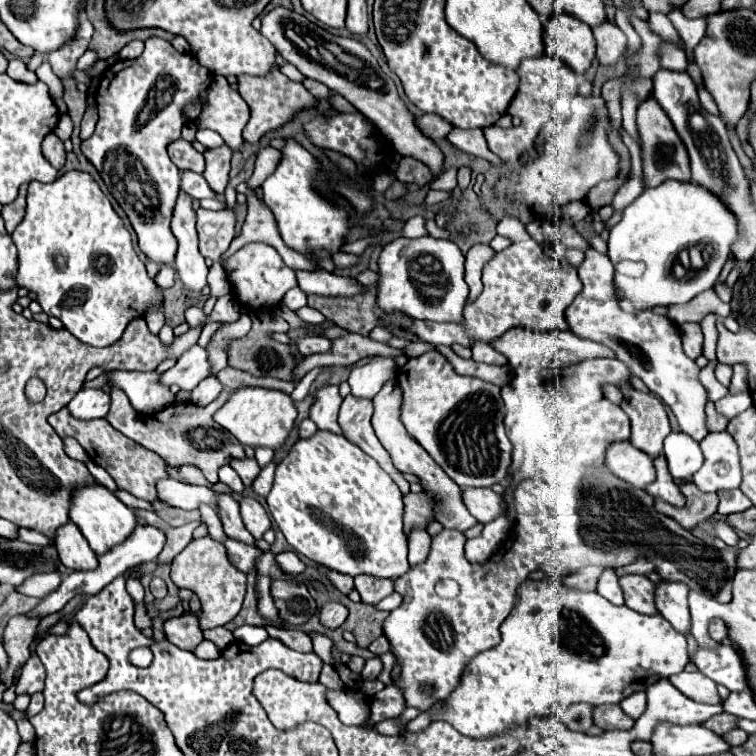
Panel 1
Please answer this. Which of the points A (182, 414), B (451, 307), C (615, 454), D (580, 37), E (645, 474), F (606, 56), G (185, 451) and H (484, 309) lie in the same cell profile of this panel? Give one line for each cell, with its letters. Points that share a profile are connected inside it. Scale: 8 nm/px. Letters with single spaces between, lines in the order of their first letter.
A G
B
C E
D
F
H

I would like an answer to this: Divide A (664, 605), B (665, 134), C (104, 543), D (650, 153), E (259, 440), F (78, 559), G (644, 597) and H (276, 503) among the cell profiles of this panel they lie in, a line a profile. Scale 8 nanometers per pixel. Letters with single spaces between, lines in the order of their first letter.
A
B D
C
E
F
G
H

